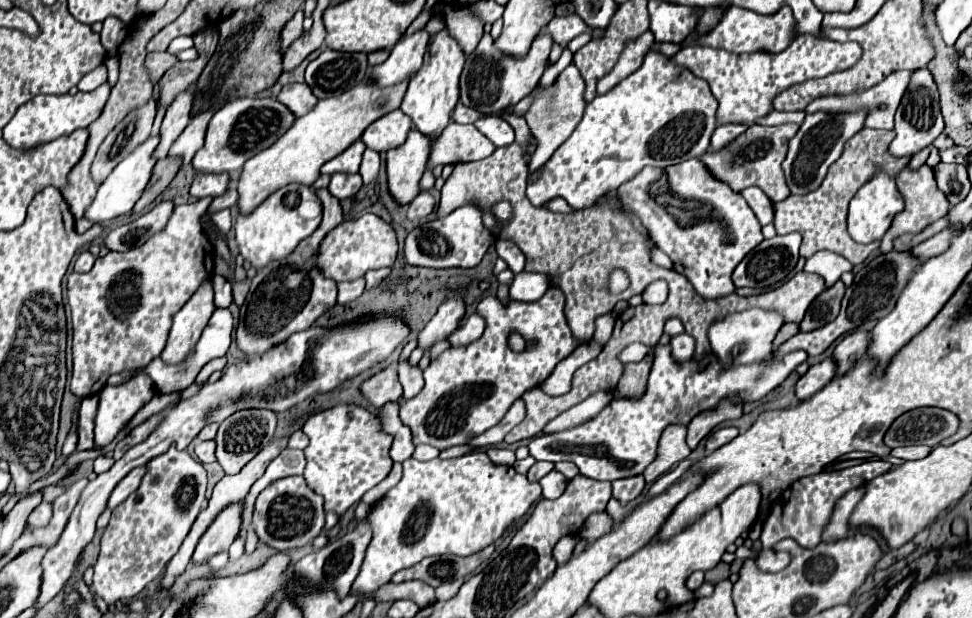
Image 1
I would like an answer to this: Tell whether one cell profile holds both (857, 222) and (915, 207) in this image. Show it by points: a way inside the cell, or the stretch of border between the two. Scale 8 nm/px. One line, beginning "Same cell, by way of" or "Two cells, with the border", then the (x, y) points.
Two cells, with the border (880, 240), (890, 230), (896, 215), (899, 215), (905, 207), (902, 194), (895, 182), (895, 176)

